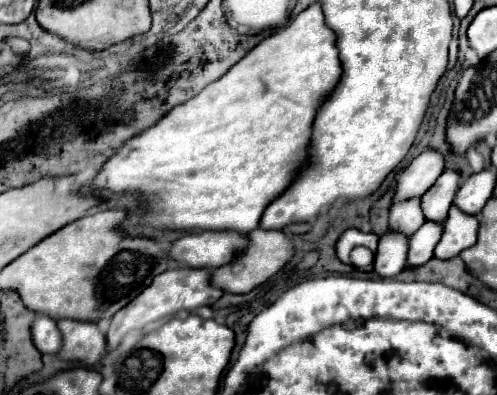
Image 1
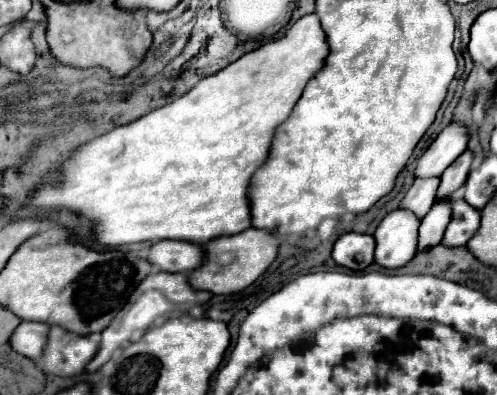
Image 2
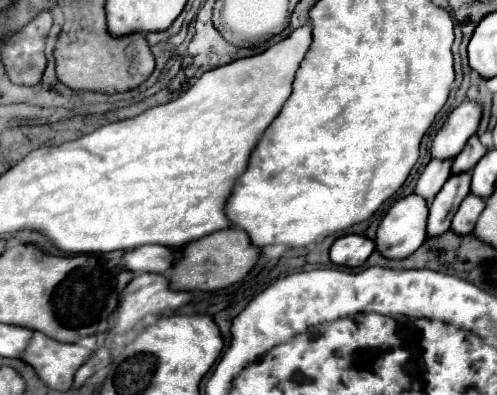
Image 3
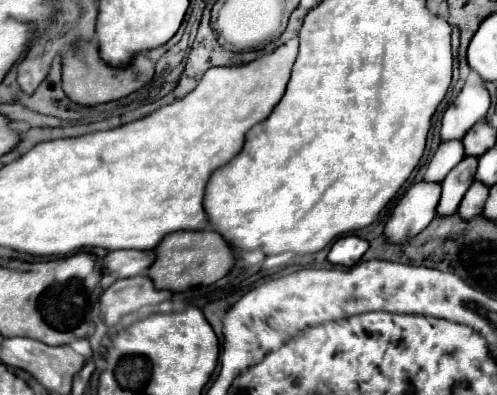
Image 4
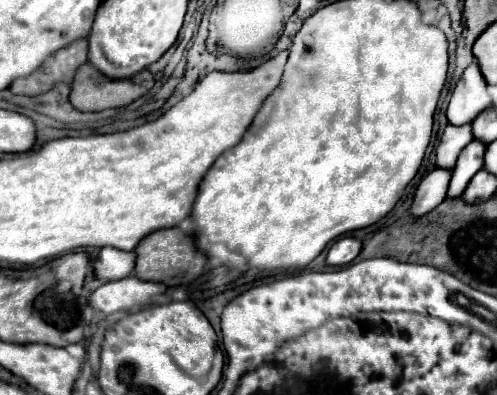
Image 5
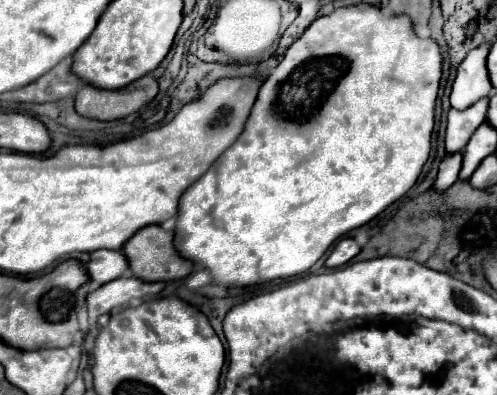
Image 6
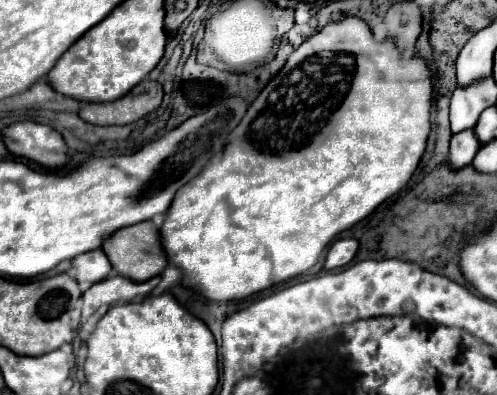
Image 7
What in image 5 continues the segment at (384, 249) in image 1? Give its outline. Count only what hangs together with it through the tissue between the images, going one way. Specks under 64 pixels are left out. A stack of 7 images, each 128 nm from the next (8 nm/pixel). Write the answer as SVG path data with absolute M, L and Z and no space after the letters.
M436 168L428 176L424 176L424 180L418 184L410 214L424 216L432 208L436 208L440 204L440 200L446 198L450 178L452 178L452 170L448 170L448 168Z

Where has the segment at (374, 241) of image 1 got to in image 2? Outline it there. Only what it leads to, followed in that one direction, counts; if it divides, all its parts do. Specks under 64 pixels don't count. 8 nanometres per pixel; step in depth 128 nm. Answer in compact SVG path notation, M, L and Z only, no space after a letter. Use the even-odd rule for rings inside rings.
M356 232L342 234L334 244L332 258L338 266L350 268L350 270L364 270L374 258L374 238L368 234L356 234ZM358 254L362 256L362 262L354 260Z

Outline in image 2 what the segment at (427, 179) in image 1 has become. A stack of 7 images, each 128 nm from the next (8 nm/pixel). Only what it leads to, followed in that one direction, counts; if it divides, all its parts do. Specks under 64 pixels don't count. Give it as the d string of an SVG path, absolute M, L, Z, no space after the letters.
M450 122L418 160L416 176L440 176L466 148L470 130L464 122Z

